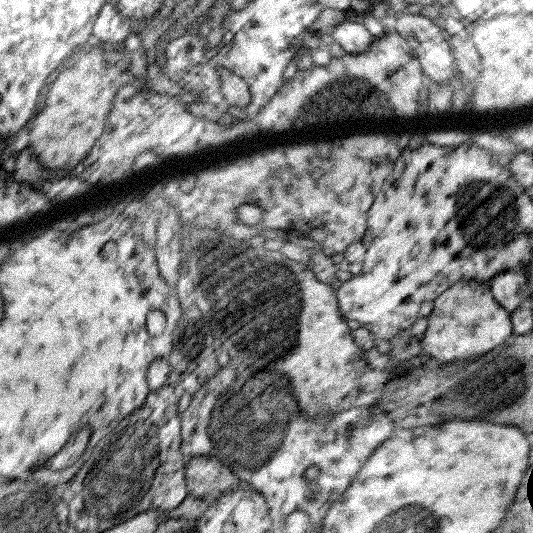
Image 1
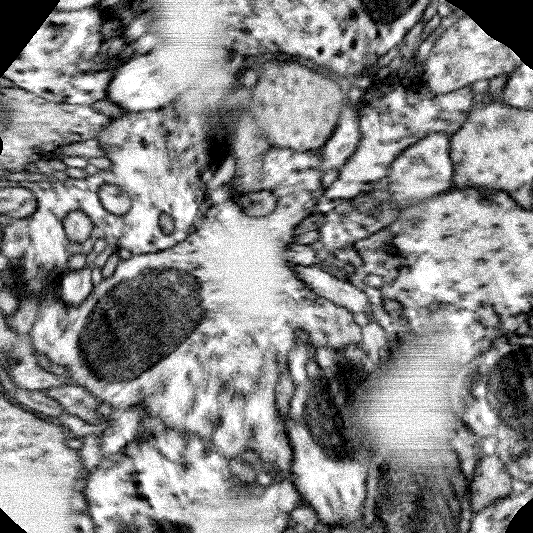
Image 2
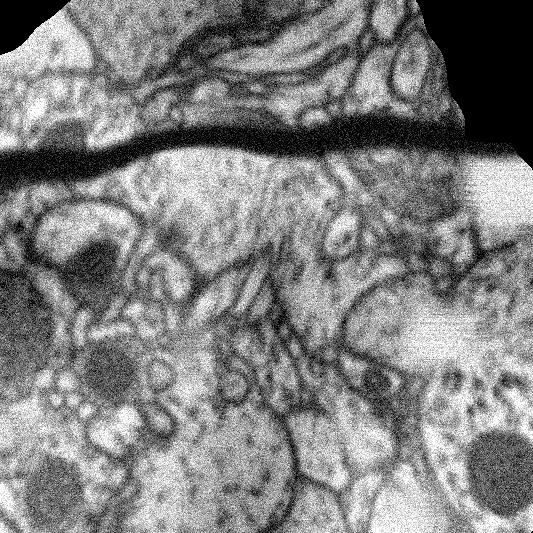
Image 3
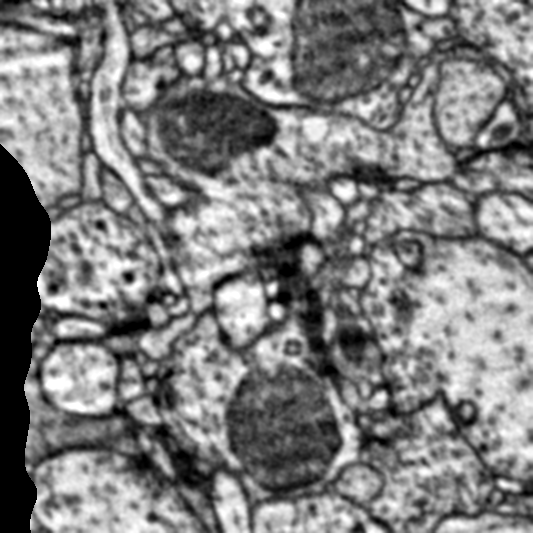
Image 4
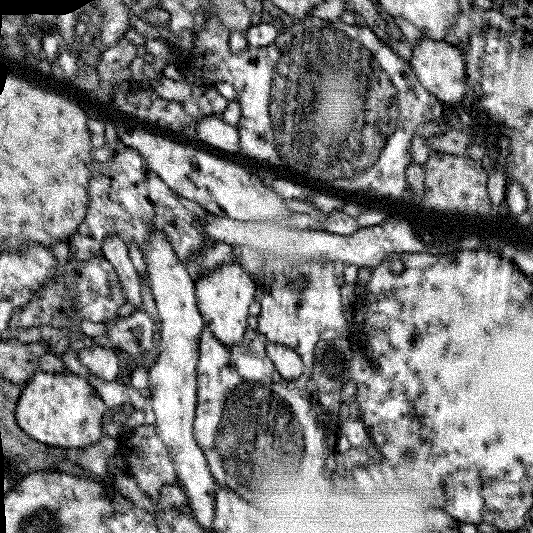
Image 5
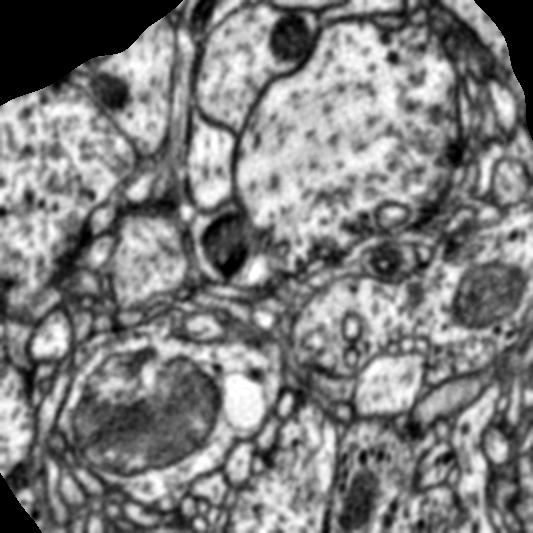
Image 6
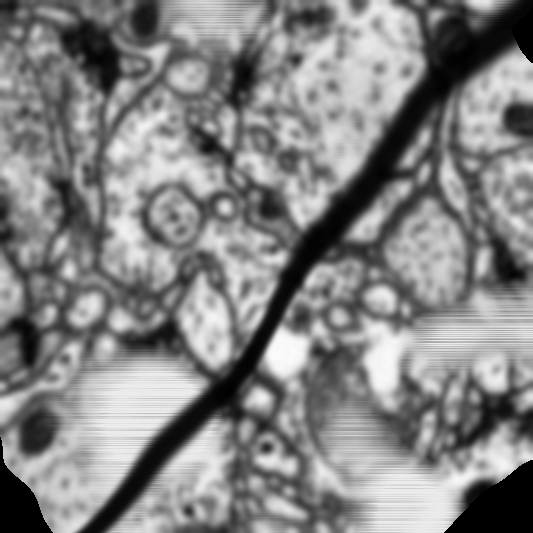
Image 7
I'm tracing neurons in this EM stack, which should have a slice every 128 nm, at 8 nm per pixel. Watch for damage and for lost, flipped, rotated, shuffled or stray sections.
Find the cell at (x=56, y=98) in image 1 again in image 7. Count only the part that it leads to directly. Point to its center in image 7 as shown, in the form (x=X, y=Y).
(x=430, y=252)

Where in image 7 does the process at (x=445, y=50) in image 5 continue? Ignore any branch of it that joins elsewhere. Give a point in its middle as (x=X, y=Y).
(x=491, y=367)

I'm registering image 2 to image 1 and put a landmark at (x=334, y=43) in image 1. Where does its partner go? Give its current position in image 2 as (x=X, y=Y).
(x=90, y=279)

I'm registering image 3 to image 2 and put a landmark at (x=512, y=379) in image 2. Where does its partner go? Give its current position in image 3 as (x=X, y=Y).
(x=62, y=478)

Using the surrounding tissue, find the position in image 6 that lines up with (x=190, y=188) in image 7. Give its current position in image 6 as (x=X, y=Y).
(x=450, y=296)

